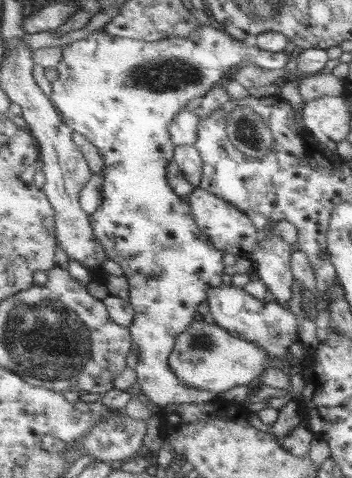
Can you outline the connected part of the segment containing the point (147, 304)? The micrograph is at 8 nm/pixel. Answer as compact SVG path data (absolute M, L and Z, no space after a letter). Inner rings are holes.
M215 22L199 26L187 37L173 36L158 42L113 36L104 29L95 30L87 38L71 42L61 49L62 59L55 67L57 78L51 83L51 99L63 121L86 137L104 160L102 207L90 217L93 231L108 257L120 265L129 281L129 300L135 311L130 329L133 343L140 352L135 371L143 398L157 407L173 403L201 405L215 401L219 399L218 393L185 385L185 381L181 381L169 365L178 337L195 322L199 305L208 301L209 289L221 286L225 275L223 251L213 246L208 235L197 226L189 202L185 203L169 184L168 165L174 161L177 146L169 127L177 113L185 110L195 97L202 98L212 88L223 84L237 68L254 63L265 69L283 69L289 59L284 51L267 51L238 40Z

